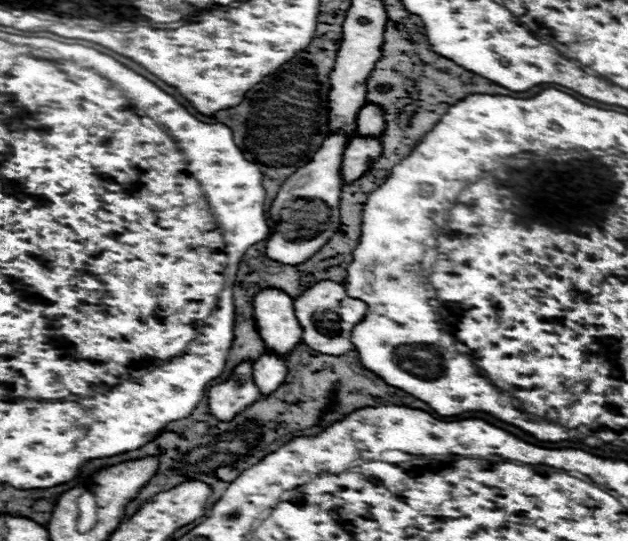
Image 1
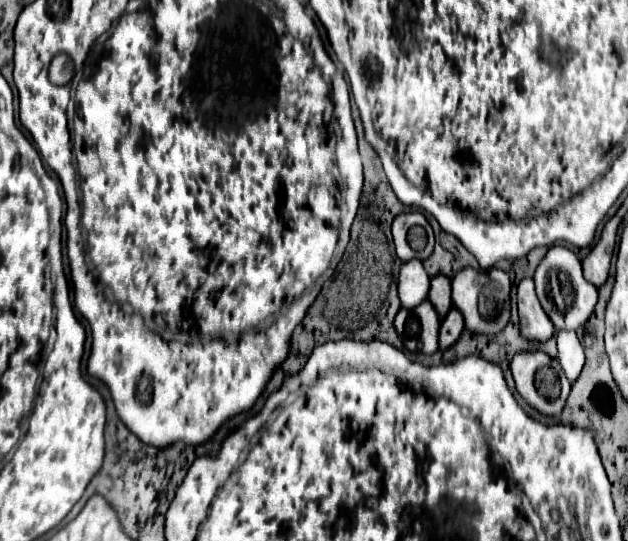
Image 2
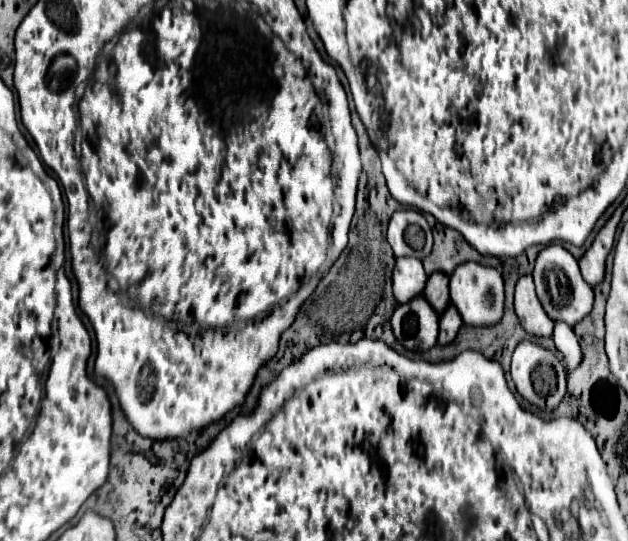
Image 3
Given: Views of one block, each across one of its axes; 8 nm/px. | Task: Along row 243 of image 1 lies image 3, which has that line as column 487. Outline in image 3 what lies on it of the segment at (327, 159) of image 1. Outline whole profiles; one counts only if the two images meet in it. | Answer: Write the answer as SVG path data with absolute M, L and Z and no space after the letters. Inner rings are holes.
M476 262L460 264L450 276L450 300L458 308L464 324L494 326L504 316L504 278L502 272Z

